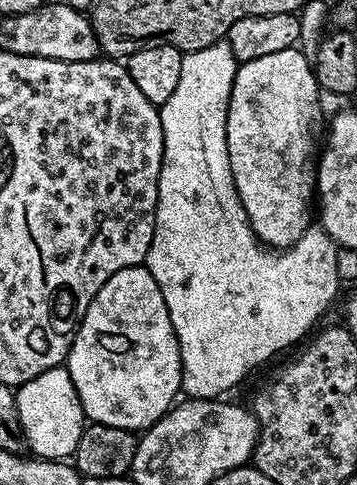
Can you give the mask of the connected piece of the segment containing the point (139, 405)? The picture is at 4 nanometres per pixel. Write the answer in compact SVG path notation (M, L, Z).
M145 265L129 266L120 272L116 272L96 292L92 304L88 304L88 312L78 325L78 331L74 333L74 342L70 346L70 352L64 363L66 371L72 376L72 384L76 384L76 392L80 396L80 404L84 408L87 419L90 422L108 424L112 428L124 428L135 432L145 432L169 412L171 406L175 405L182 389L182 361L180 360L180 344L176 332L172 328L172 316L168 316L168 304L164 304L164 292L160 292L160 284L150 275Z

